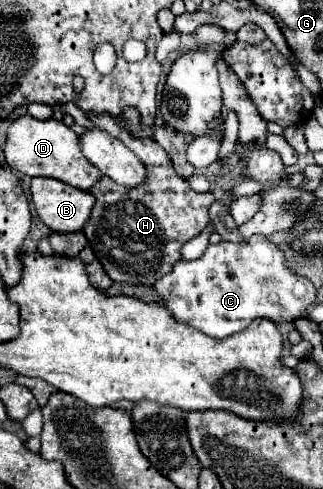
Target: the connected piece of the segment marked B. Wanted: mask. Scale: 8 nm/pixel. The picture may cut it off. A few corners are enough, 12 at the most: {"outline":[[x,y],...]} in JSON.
{"outline":[[49,177],[31,179],[39,219],[57,233],[83,231],[89,191]]}

